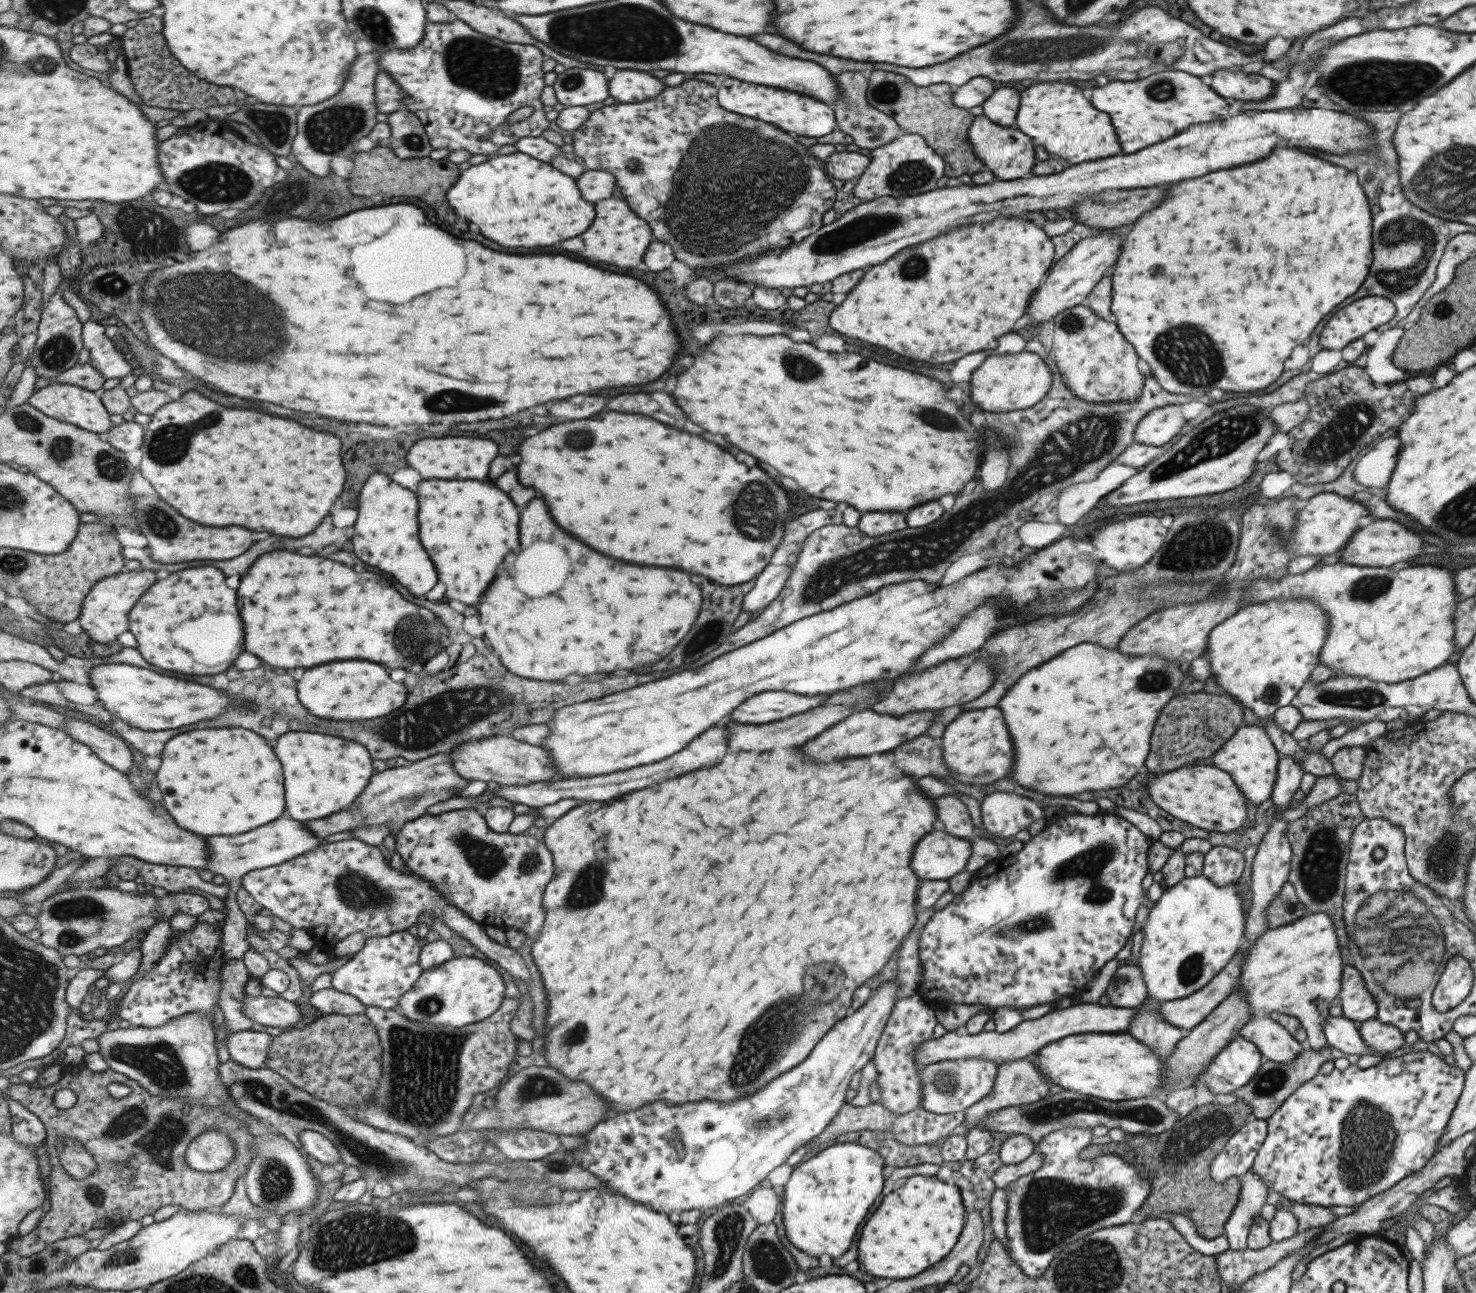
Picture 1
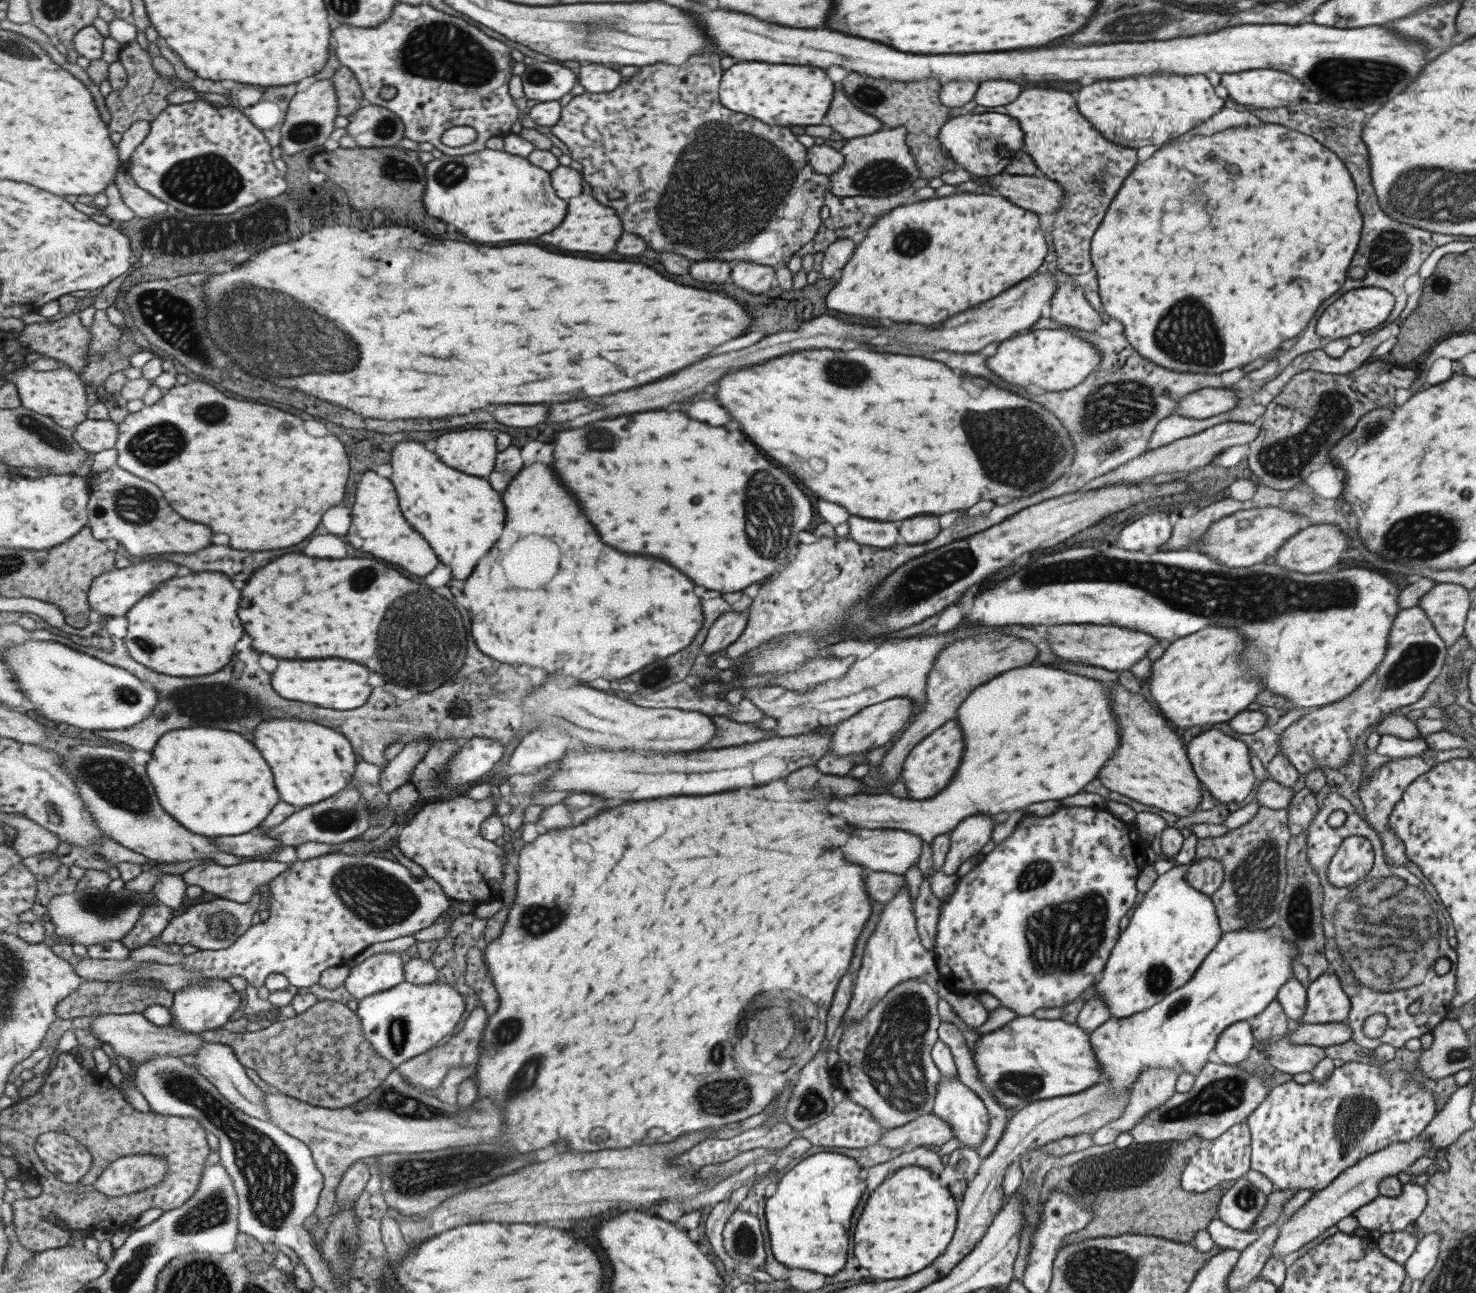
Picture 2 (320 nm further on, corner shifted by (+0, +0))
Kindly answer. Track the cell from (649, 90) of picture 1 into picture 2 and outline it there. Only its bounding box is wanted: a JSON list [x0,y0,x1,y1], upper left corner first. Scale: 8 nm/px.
[579,63,623,93]

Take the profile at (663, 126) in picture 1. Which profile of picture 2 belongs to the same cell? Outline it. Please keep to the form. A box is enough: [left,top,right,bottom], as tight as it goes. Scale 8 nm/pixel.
[550,53,828,268]

